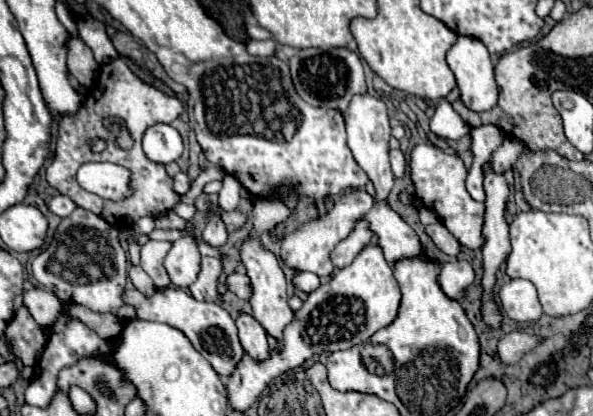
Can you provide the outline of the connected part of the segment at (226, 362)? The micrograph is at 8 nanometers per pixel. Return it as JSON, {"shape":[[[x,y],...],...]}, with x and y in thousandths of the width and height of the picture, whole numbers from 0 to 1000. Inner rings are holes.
{"shape":[[[292,690],[265,695],[265,704],[255,719],[248,719],[231,695],[214,695],[211,728],[231,738],[231,767],[268,772],[268,776],[282,776],[282,781],[302,791],[322,820],[325,839],[336,844],[373,906],[386,906],[413,853],[413,844],[403,825],[403,810],[400,810],[396,767],[366,728],[329,724],[309,695],[292,695]]]}

